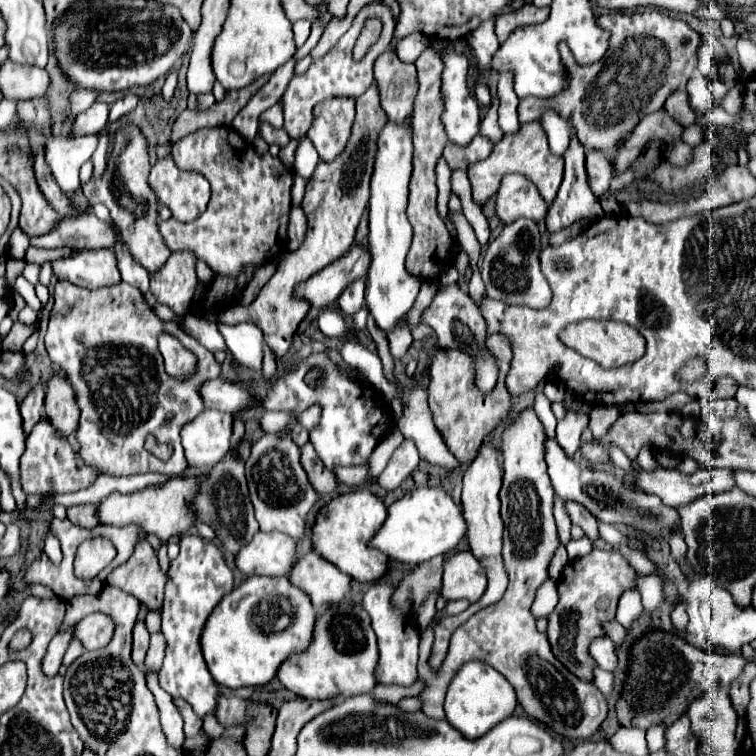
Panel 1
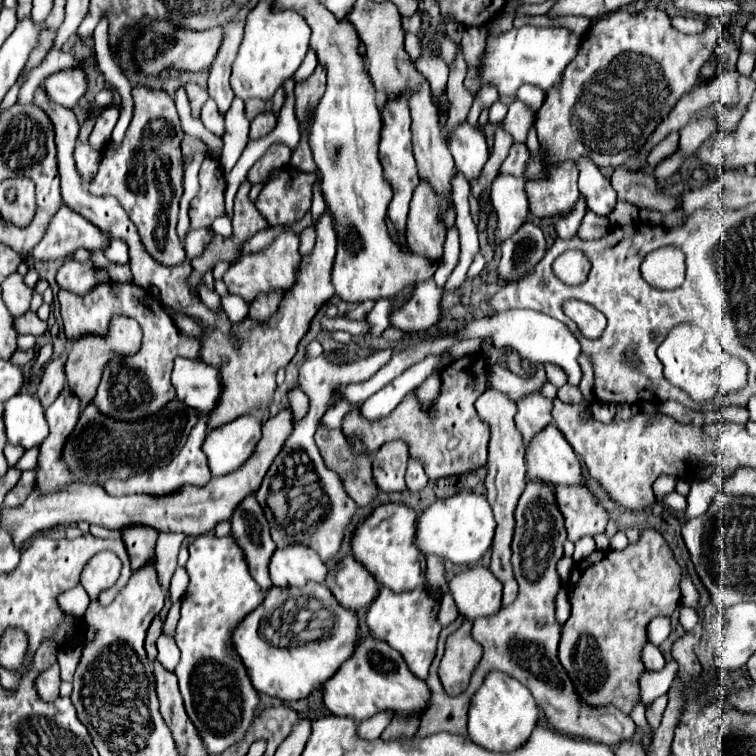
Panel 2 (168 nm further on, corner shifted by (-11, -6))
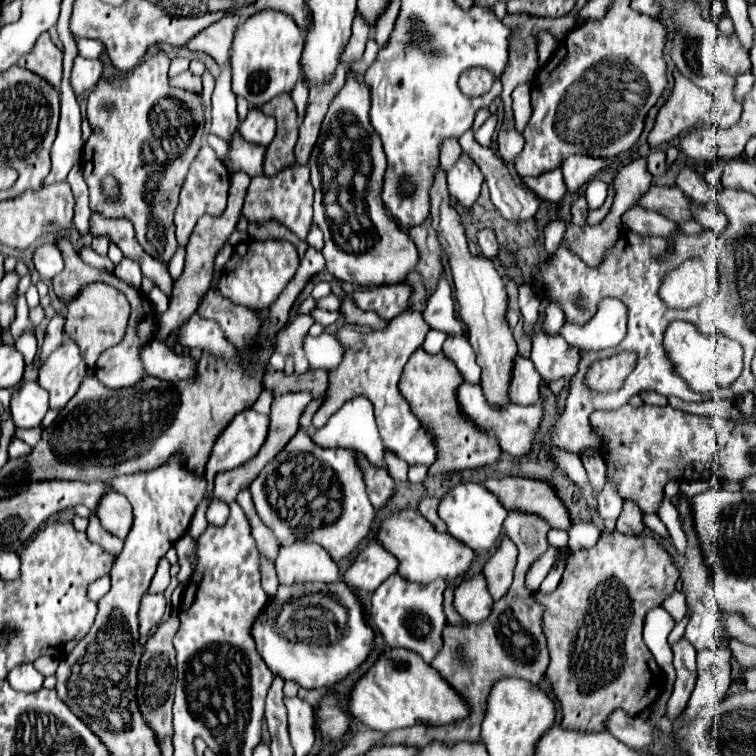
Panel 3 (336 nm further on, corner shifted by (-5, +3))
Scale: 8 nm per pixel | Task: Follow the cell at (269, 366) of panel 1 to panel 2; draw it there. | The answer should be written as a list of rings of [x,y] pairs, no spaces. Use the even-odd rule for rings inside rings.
[[[299,388],[293,389],[289,394],[290,408],[294,414],[294,420],[301,420],[309,410],[309,397]]]

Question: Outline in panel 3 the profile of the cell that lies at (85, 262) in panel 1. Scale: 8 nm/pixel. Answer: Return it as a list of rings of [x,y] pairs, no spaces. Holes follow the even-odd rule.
[[[52,243],[36,247],[32,259],[34,259],[34,267],[42,279],[52,279],[54,275],[58,275],[64,269],[62,255],[60,255],[58,247]]]

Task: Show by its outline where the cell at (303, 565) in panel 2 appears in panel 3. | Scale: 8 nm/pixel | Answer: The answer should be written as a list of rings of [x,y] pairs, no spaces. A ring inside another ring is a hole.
[[[296,541],[290,547],[280,547],[276,571],[282,585],[322,581],[334,583],[338,579],[338,565],[330,559],[328,551],[316,543]]]

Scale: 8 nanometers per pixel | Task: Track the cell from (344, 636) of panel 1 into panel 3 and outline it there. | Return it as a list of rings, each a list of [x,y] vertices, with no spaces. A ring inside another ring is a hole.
[[[386,647],[382,657],[378,657],[370,671],[356,683],[348,709],[368,729],[382,733],[406,729],[418,723],[438,727],[466,719],[466,715],[470,715],[470,705],[464,701],[464,697],[436,669],[422,661],[418,653],[390,647]]]

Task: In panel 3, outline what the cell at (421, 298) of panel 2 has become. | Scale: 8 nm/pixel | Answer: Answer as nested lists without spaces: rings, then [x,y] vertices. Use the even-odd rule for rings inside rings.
[[[380,285],[370,289],[354,289],[352,301],[362,311],[374,311],[382,319],[392,319],[408,307],[410,285]]]

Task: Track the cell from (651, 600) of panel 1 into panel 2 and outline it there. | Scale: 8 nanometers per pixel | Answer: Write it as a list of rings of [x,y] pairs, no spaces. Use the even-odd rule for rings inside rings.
[[[680,604],[680,624],[682,624],[682,628],[688,632],[688,630],[694,630],[694,626],[696,626],[696,622],[698,622],[698,616],[696,616],[696,612],[692,610],[692,608],[688,608],[686,604]]]

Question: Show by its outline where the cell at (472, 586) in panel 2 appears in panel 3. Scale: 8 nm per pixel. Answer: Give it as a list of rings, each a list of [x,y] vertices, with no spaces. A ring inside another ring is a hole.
[[[474,575],[456,589],[454,607],[468,623],[482,623],[492,611],[494,599],[486,589],[484,575]]]

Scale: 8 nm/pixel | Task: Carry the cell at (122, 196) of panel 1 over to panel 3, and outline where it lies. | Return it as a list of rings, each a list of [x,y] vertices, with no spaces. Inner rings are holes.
[[[154,53],[146,61],[140,61],[124,77],[102,79],[88,95],[86,117],[90,121],[92,135],[82,149],[80,167],[82,167],[84,181],[88,183],[90,209],[98,211],[104,217],[130,219],[136,229],[136,239],[142,245],[142,249],[154,259],[168,263],[174,251],[178,249],[178,243],[174,237],[174,209],[178,205],[178,193],[188,175],[190,163],[196,159],[200,151],[202,137],[204,137],[206,123],[208,123],[208,113],[202,105],[202,95],[186,91],[186,89],[170,87],[168,85],[168,55]],[[106,175],[114,175],[120,183],[118,201],[108,201],[100,193],[100,183],[102,183],[102,177]]]

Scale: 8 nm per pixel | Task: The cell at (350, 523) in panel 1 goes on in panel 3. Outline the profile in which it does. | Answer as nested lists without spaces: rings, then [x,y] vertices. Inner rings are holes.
[[[398,511],[388,517],[378,531],[378,541],[400,561],[398,573],[408,581],[422,585],[432,583],[434,579],[452,581],[464,575],[476,557],[476,553],[470,547],[464,547],[462,541],[448,533],[436,531],[434,525],[426,521],[418,511]]]

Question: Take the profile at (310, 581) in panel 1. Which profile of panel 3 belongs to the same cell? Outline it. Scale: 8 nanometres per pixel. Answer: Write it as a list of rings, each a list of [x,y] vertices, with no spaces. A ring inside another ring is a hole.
[[[370,543],[358,555],[358,561],[342,577],[344,583],[360,591],[376,591],[390,575],[398,571],[398,559],[380,543]]]

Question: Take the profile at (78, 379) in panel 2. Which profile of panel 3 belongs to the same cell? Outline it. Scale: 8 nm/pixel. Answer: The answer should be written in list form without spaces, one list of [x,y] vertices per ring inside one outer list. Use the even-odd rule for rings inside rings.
[[[102,281],[88,283],[74,297],[74,301],[68,303],[64,331],[66,331],[66,335],[70,335],[78,343],[88,369],[94,369],[94,365],[104,349],[116,345],[122,339],[126,325],[128,325],[128,317],[130,317],[130,305],[128,305],[126,297]]]

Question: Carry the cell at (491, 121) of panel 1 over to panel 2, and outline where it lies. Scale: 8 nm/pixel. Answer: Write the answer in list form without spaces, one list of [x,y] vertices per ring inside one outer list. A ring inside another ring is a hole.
[[[514,100],[508,106],[508,114],[502,120],[504,130],[508,134],[512,134],[512,138],[516,142],[526,142],[526,134],[528,134],[530,124],[532,124],[532,112],[520,100]]]

